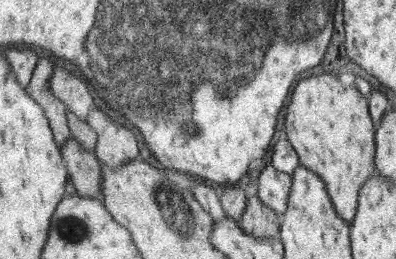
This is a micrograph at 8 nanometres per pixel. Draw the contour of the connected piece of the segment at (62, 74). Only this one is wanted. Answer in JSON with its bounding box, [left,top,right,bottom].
[50,66,108,121]

